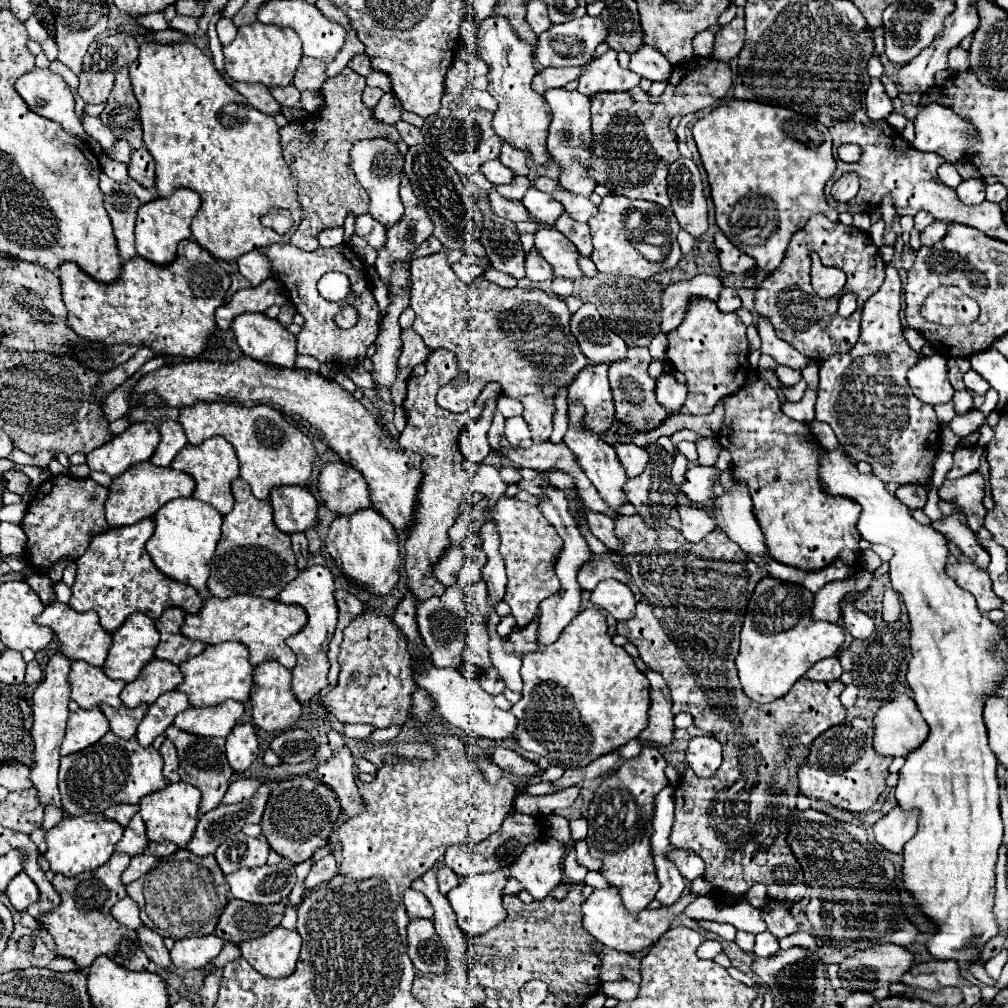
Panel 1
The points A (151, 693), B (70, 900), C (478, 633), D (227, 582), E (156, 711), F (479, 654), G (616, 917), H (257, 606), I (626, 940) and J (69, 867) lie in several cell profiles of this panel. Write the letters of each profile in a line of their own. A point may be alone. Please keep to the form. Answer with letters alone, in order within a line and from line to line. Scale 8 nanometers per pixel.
A
B
C F
D
E
G I
H
J

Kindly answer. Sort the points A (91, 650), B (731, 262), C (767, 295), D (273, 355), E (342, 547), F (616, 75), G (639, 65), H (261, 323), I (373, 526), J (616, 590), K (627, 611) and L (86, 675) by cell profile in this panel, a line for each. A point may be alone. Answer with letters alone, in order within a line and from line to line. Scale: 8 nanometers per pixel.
A
B
C
D H
E I
F
G
J K
L

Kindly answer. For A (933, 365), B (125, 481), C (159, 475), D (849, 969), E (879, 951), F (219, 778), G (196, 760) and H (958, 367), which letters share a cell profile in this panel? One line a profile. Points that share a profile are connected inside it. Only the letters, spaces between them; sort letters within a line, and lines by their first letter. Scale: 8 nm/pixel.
A
B C
D E
F G
H

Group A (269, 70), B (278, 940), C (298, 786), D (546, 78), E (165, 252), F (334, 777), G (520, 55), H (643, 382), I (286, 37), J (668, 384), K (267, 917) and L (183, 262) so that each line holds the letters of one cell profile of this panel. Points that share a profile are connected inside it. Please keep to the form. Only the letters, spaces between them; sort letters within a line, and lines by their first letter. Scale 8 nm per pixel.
A I
B
C
D
E
F
G
H
J
K
L

